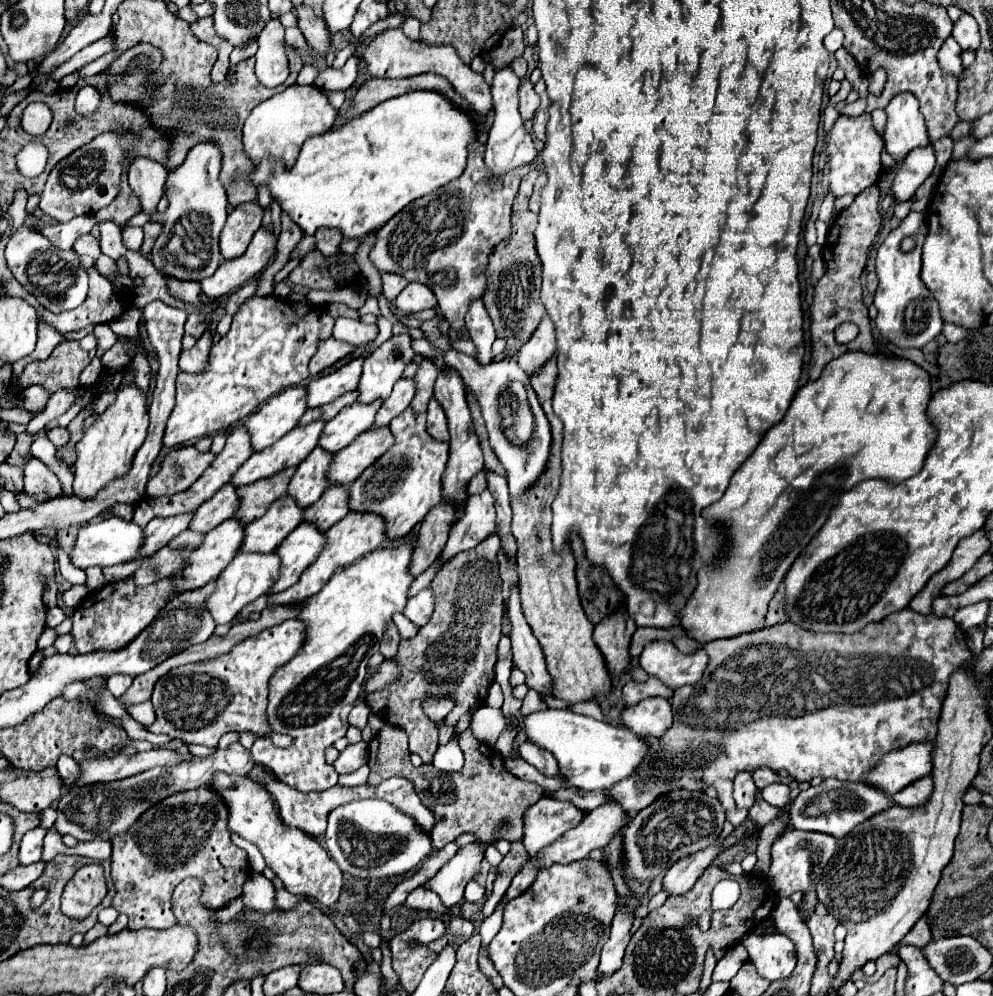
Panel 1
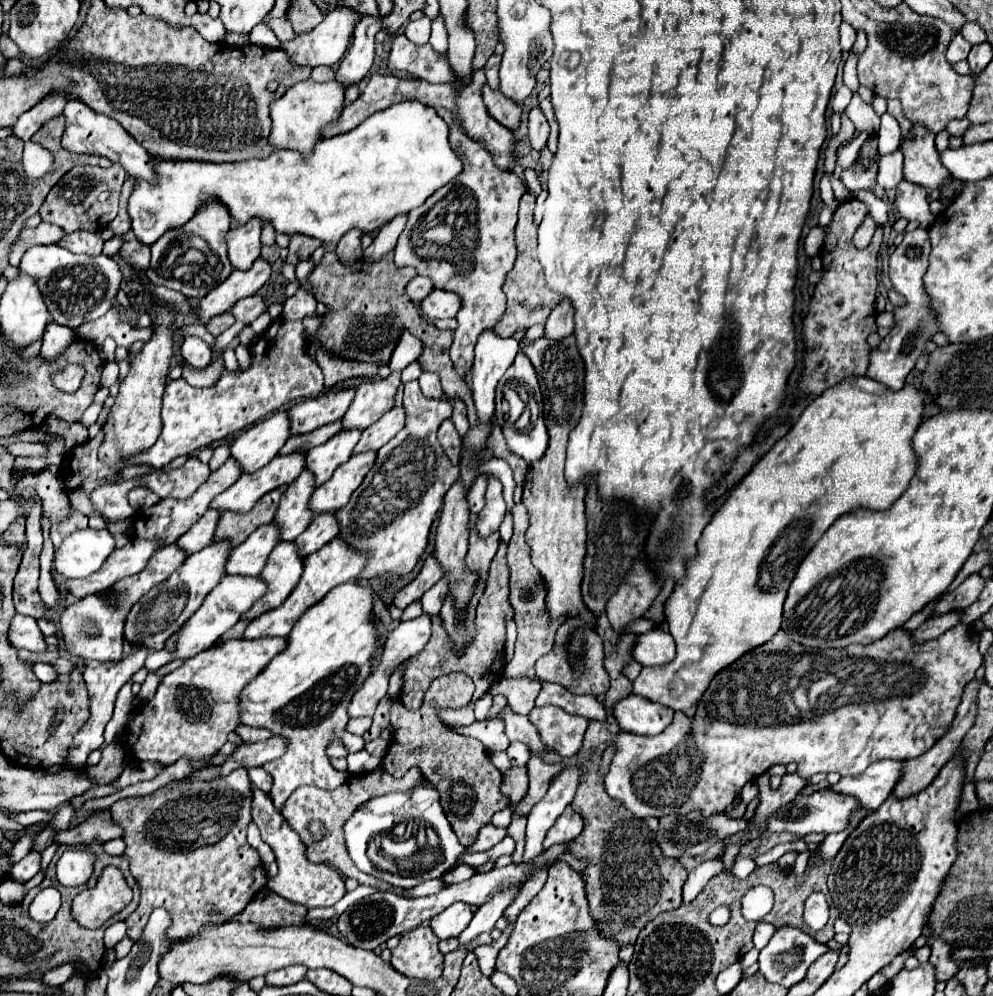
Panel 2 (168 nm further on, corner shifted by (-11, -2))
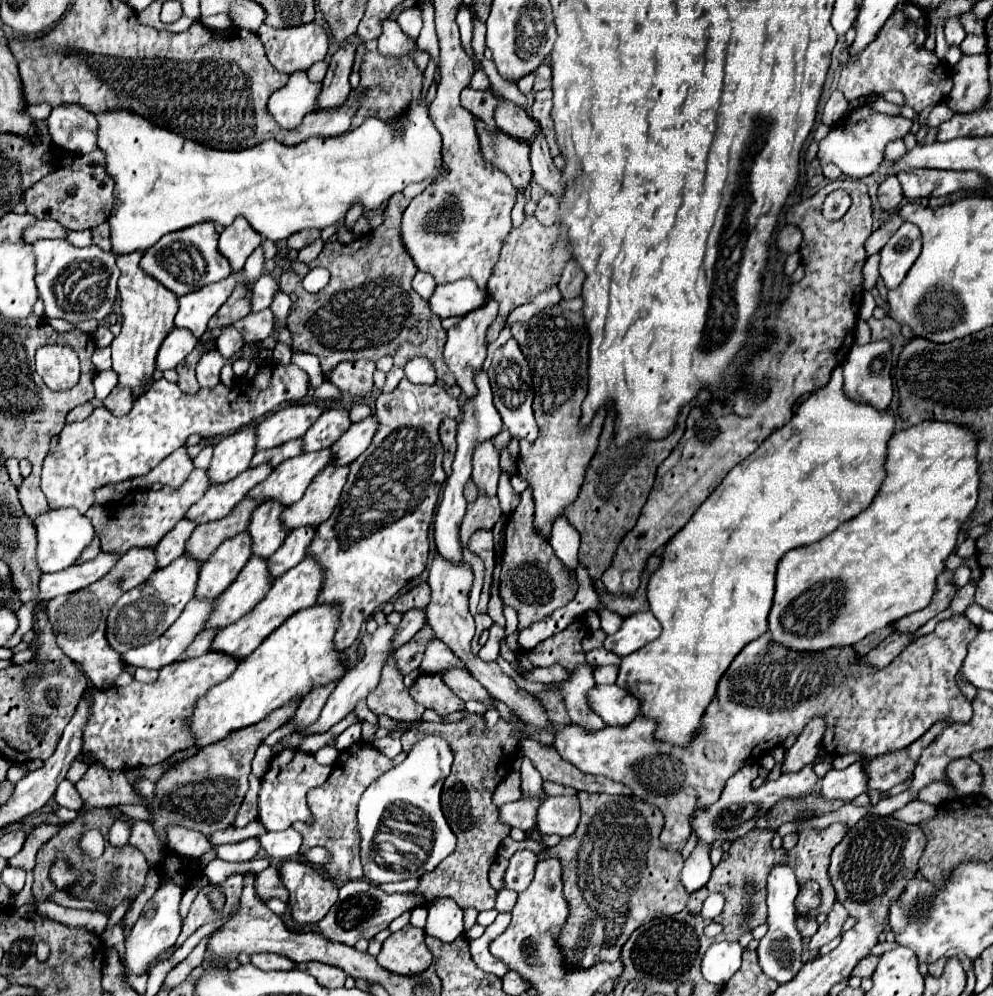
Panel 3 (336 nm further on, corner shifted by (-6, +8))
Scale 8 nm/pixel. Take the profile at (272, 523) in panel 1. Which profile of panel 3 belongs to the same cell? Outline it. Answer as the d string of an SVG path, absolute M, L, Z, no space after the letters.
M238 533L224 541L212 557L200 565L196 599L214 599L218 597L240 573L240 569L250 559L250 535Z

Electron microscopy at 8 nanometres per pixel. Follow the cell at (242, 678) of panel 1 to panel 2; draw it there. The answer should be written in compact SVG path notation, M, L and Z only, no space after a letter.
M287 637L271 639L231 639L217 649L207 649L187 659L179 669L165 675L155 697L135 709L129 725L125 749L135 751L139 761L175 763L179 757L207 757L227 743L227 733L239 723L239 697L247 683L255 679L279 651L287 647Z

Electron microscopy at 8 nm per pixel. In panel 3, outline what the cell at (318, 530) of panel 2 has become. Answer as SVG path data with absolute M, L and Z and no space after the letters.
M302 527L302 529L294 529L282 543L282 547L268 559L268 571L272 579L282 577L288 569L292 569L294 565L298 565L304 559L304 551L308 547L308 543L314 537L314 529L312 527Z

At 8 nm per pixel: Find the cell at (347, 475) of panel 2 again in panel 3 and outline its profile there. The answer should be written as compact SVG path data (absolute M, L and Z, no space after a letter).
M330 465L322 473L318 473L306 489L304 497L282 511L280 521L284 523L284 527L292 531L298 527L318 527L320 523L324 523L338 503L346 477L348 467L336 465Z

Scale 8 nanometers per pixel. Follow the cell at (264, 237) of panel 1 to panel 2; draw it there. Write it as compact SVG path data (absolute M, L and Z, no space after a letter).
M259 257L247 271L233 269L231 275L221 285L217 285L201 299L197 307L201 323L207 323L211 317L225 313L235 301L255 295L269 281L269 277L271 277L271 263L263 257Z

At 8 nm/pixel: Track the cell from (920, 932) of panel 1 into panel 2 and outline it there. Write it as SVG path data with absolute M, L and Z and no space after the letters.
M911 947L911 949L907 949L905 953L897 955L897 957L887 965L887 967L883 967L883 969L881 969L881 971L883 971L883 975L885 975L887 979L893 979L893 977L895 977L895 975L905 967L905 961L907 961L909 957L913 957L913 955L915 955L915 949L913 949L913 947Z

